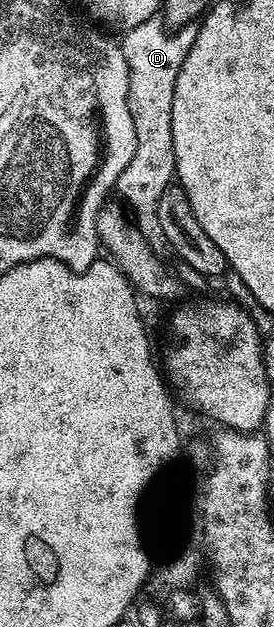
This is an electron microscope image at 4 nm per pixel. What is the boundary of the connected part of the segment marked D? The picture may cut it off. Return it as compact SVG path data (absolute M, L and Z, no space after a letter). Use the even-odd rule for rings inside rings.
M153 16L148 18L148 22L140 22L140 26L129 29L123 35L126 37L121 37L120 40L122 53L130 71L126 101L130 107L138 141L136 154L132 154L132 162L128 162L124 174L120 174L116 188L117 191L122 191L121 199L136 217L136 222L146 240L155 246L161 246L168 235L168 229L160 218L158 207L164 190L171 187L176 176L172 146L172 94L176 90L180 66L197 33L198 28L194 26L167 30L163 21L158 16Z

